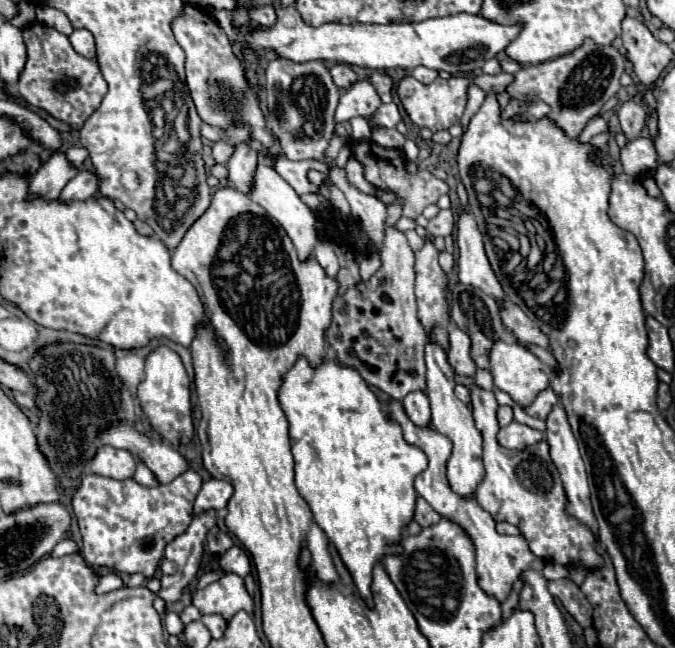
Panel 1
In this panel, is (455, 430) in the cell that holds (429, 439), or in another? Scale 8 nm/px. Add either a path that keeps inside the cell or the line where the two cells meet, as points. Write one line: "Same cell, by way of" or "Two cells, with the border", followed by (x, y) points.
Two cells, with the border (433, 429), (447, 436), (453, 444), (452, 453), (447, 458), (446, 465), (446, 478), (451, 489), (462, 498), (475, 499)

